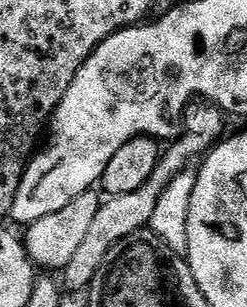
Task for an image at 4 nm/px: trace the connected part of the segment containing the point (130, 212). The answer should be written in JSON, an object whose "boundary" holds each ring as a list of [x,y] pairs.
{"boundary":[[[209,103],[191,104],[184,114],[185,132],[171,144],[175,145],[167,153],[165,150],[159,156],[158,166],[152,171],[148,181],[136,191],[128,191],[128,195],[107,196],[99,204],[96,219],[92,219],[80,247],[72,254],[72,259],[68,259],[66,264],[64,276],[66,276],[67,286],[65,285],[65,288],[67,290],[69,290],[68,288],[89,290],[96,271],[100,271],[100,263],[104,263],[104,255],[108,255],[111,247],[120,243],[120,239],[135,233],[136,230],[149,226],[152,215],[156,211],[156,203],[160,203],[160,195],[166,190],[168,183],[172,183],[174,176],[191,164],[190,160],[193,157],[199,156],[198,158],[201,158],[218,144],[223,136],[222,120],[224,120],[224,114],[218,106]]]}

